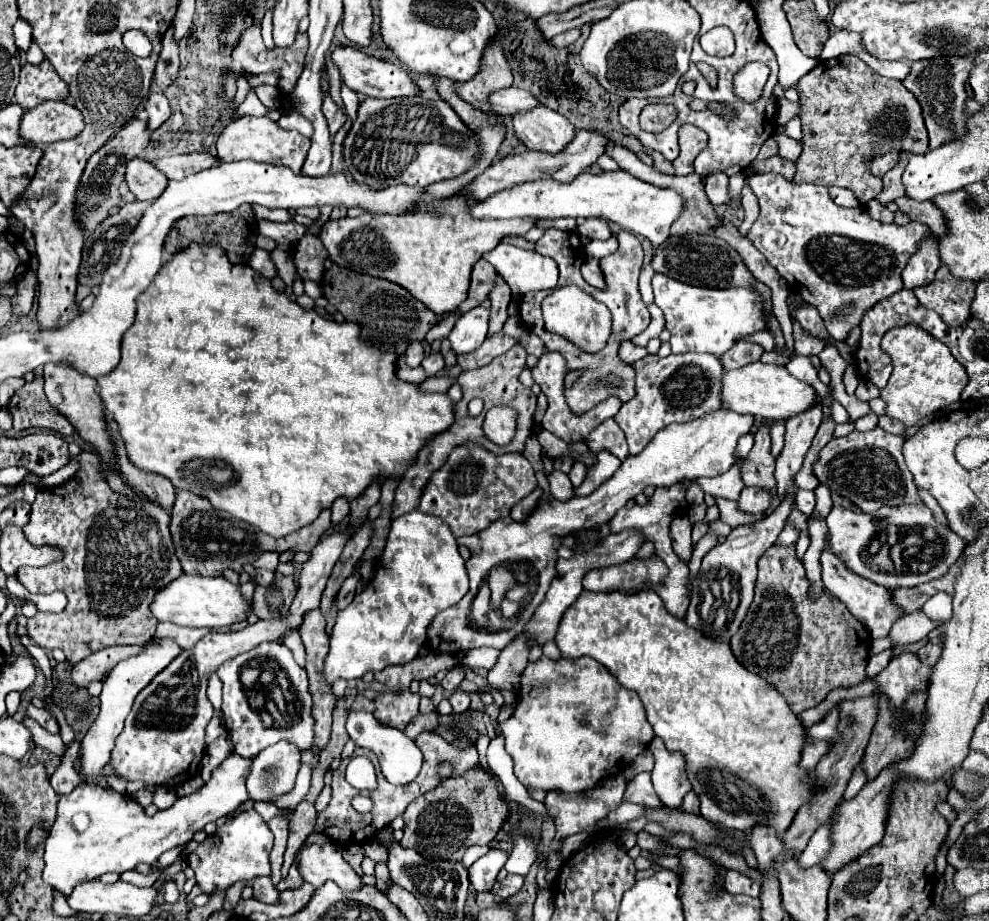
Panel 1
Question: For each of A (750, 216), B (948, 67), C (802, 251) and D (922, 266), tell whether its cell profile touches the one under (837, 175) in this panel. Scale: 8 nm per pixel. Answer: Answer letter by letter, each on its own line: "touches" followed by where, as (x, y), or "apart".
A: apart
B: touches (921, 111)
C: touches (810, 183)
D: apart

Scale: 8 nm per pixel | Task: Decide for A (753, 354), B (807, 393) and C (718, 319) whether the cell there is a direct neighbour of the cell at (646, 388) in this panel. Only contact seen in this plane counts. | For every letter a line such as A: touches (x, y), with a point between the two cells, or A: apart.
A: touches (721, 364)
B: touches (719, 389)
C: touches (696, 351)

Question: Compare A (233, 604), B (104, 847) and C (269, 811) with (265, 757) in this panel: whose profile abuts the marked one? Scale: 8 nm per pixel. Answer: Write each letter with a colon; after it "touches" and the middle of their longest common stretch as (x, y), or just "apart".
A: apart
B: touches (246, 779)
C: touches (263, 801)

